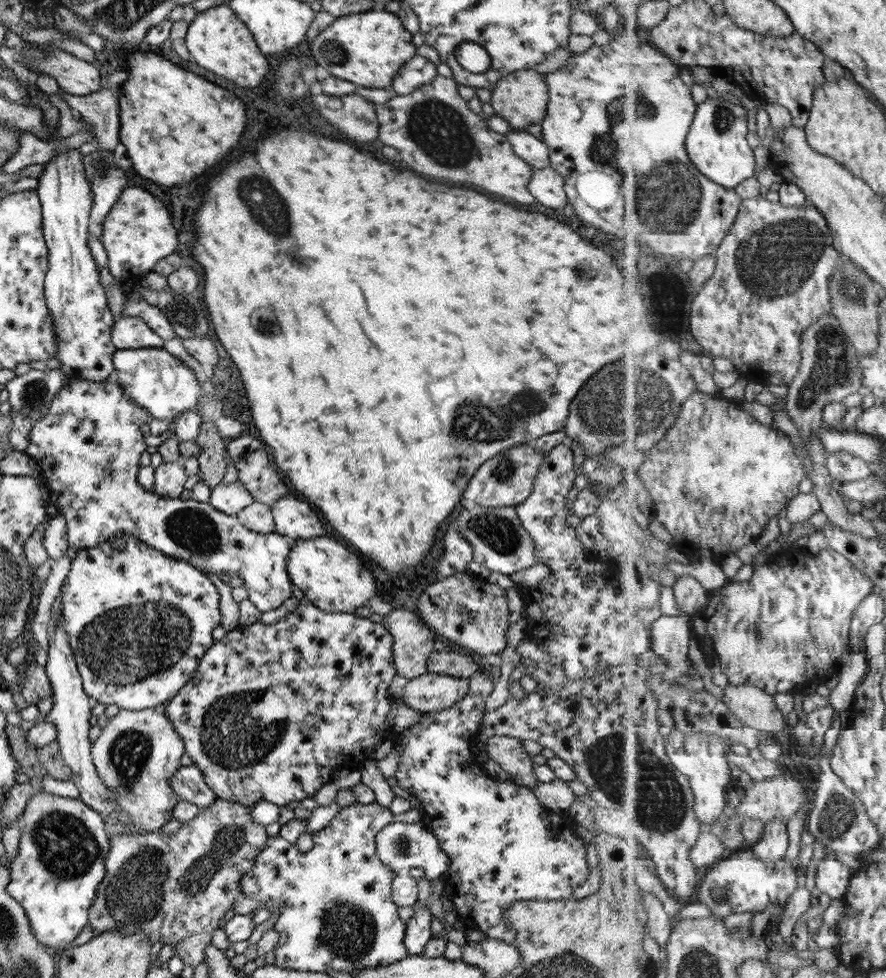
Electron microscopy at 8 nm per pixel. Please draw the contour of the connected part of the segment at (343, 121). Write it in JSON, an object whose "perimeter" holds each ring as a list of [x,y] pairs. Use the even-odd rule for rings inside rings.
{"perimeter":[[[356,92],[336,97],[321,93],[313,96],[313,106],[329,124],[333,124],[351,140],[371,142],[378,138],[375,105]],[[333,98],[335,102],[329,102]]]}

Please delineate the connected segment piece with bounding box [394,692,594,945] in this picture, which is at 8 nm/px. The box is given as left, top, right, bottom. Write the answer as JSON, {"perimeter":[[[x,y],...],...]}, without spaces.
{"perimeter":[[[468,692],[453,706],[445,710],[422,713],[420,721],[407,728],[403,728],[401,730],[401,737],[394,743],[394,746],[398,745],[401,747],[401,757],[399,757],[399,763],[397,763],[394,779],[396,780],[397,786],[411,791],[411,794],[414,794],[418,798],[418,802],[420,802],[423,807],[423,812],[425,812],[425,815],[430,819],[426,827],[433,833],[440,849],[446,854],[446,858],[449,859],[449,864],[446,866],[445,872],[441,874],[439,878],[445,884],[445,892],[453,901],[456,914],[459,916],[461,923],[468,927],[481,930],[481,932],[487,934],[487,938],[502,940],[507,944],[513,945],[515,940],[513,936],[509,936],[509,934],[507,934],[507,936],[499,936],[500,931],[506,930],[505,923],[501,921],[501,908],[507,908],[509,903],[517,899],[526,901],[550,901],[572,898],[571,892],[585,882],[587,875],[593,871],[594,864],[583,841],[579,838],[577,833],[578,827],[569,816],[569,813],[555,813],[551,812],[551,810],[547,810],[547,808],[543,808],[544,806],[541,806],[541,803],[537,800],[532,789],[515,784],[511,780],[501,781],[496,777],[490,777],[485,773],[481,764],[475,762],[475,758],[469,753],[469,745],[471,740],[475,738],[477,726],[479,726],[479,722],[481,722],[483,718],[484,701],[485,698]]]}

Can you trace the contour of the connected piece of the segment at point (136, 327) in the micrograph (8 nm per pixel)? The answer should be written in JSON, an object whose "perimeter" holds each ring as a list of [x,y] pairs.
{"perimeter":[[[121,316],[114,320],[110,329],[110,339],[117,349],[162,348],[163,346],[163,339],[137,317]]]}

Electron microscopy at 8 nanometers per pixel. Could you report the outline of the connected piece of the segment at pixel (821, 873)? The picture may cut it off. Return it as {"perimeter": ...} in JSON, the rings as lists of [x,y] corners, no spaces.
{"perimeter":[[[829,856],[816,868],[815,885],[831,899],[844,899],[853,876],[849,866]]]}

